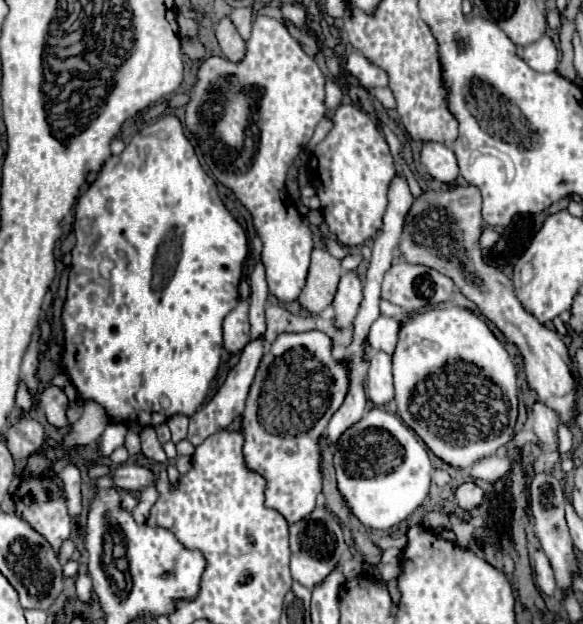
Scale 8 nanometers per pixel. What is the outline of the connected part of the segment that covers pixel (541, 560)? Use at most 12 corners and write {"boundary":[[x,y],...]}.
{"boundary":[[541,548],[533,552],[535,580],[541,592],[555,594],[553,568]]}

